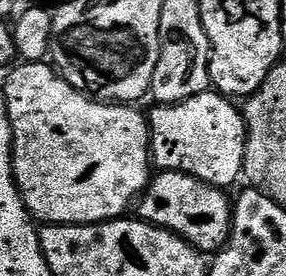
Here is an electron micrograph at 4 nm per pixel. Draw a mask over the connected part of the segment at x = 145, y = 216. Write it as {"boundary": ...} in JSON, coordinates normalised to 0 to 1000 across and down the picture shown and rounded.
{"boundary":[[[552,620],[497,696],[476,736],[476,779],[500,808],[535,808],[542,822],[570,822],[580,837],[622,851],[657,873],[689,909],[759,917],[804,866],[811,721],[773,678],[745,678],[668,634],[626,620]]]}

